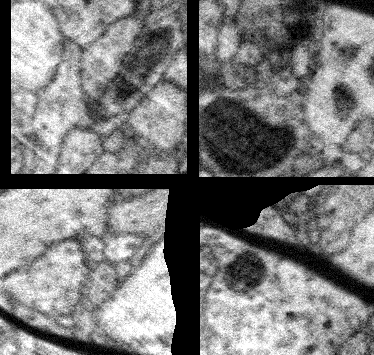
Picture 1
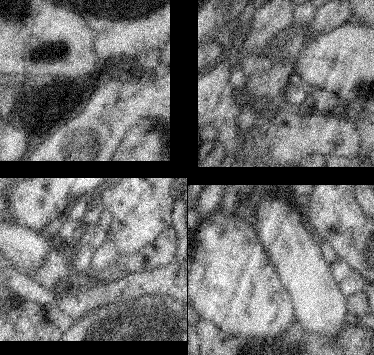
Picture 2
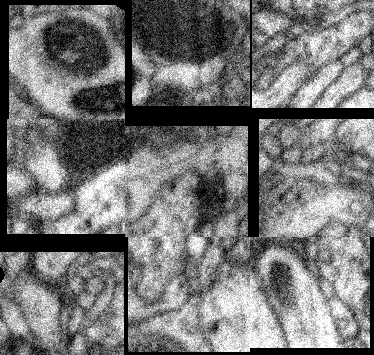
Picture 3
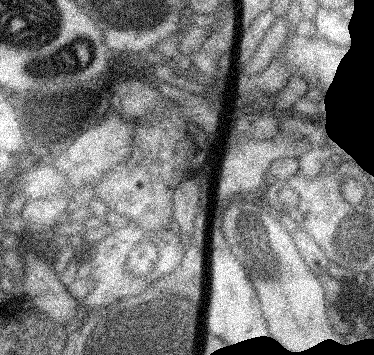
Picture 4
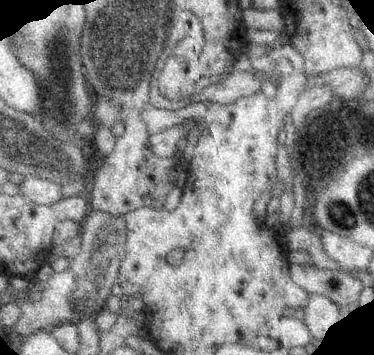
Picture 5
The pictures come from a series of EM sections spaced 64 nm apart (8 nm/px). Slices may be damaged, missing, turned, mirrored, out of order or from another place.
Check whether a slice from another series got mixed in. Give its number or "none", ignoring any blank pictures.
1

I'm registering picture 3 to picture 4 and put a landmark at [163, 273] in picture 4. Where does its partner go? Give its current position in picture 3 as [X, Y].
[169, 312]

